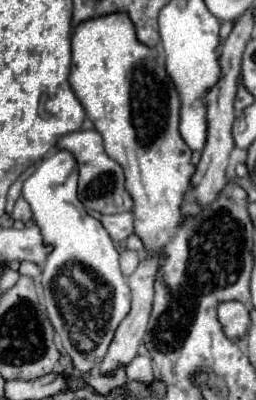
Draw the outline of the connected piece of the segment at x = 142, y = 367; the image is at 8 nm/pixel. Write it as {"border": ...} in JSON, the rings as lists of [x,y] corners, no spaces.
{"border":[[[137,355],[127,367],[127,379],[137,379],[137,381],[143,381],[143,383],[151,383],[153,381],[153,363],[149,357],[143,357],[143,355]]]}

